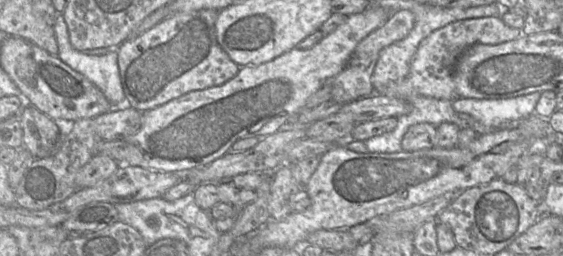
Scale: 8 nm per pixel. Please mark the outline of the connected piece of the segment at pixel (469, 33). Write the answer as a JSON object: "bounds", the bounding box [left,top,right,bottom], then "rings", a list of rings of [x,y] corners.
{"bounds":[384,16,521,101],"rings":[[[501,16],[479,17],[452,22],[433,31],[420,42],[412,58],[408,76],[403,80],[391,83],[384,96],[409,100],[411,96],[422,95],[453,101],[458,98],[453,80],[453,70],[458,58],[467,48],[476,43],[497,45],[520,36],[521,29],[509,27],[503,22]]]}

